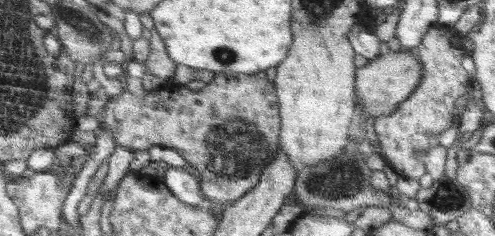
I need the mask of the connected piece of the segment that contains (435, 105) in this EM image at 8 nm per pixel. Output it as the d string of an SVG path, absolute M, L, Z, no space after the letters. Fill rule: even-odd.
M433 25L423 38L423 42L413 51L418 54L424 67L423 79L410 97L399 103L396 111L386 116L385 119L376 118L374 129L380 141L380 156L385 163L392 167L399 177L416 179L427 173L427 169L424 169L425 163L420 163L418 157L424 155L428 149L434 150L438 147L438 135L456 123L454 103L466 93L470 79L468 79L468 73L460 65L462 37L452 26ZM396 145L404 149L402 151L404 155L410 155L404 159L412 161L414 169L398 169L400 163L396 163Z

